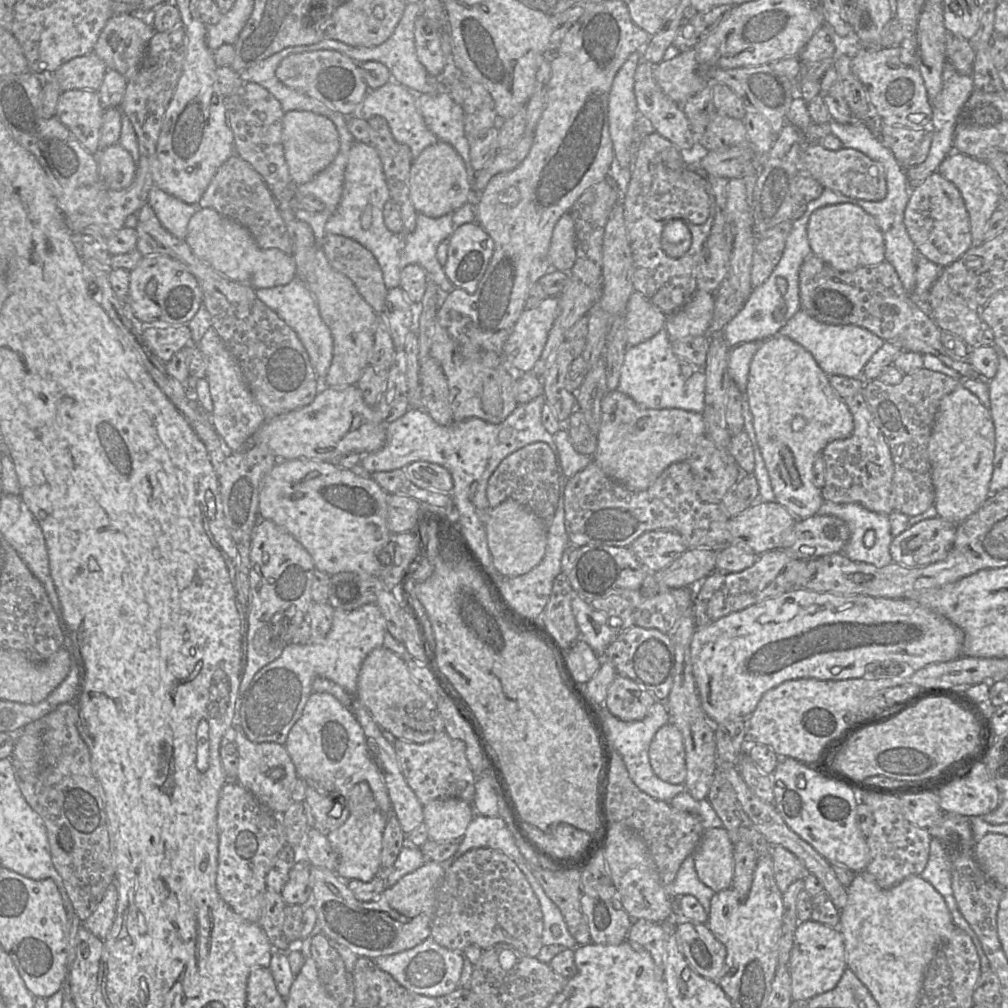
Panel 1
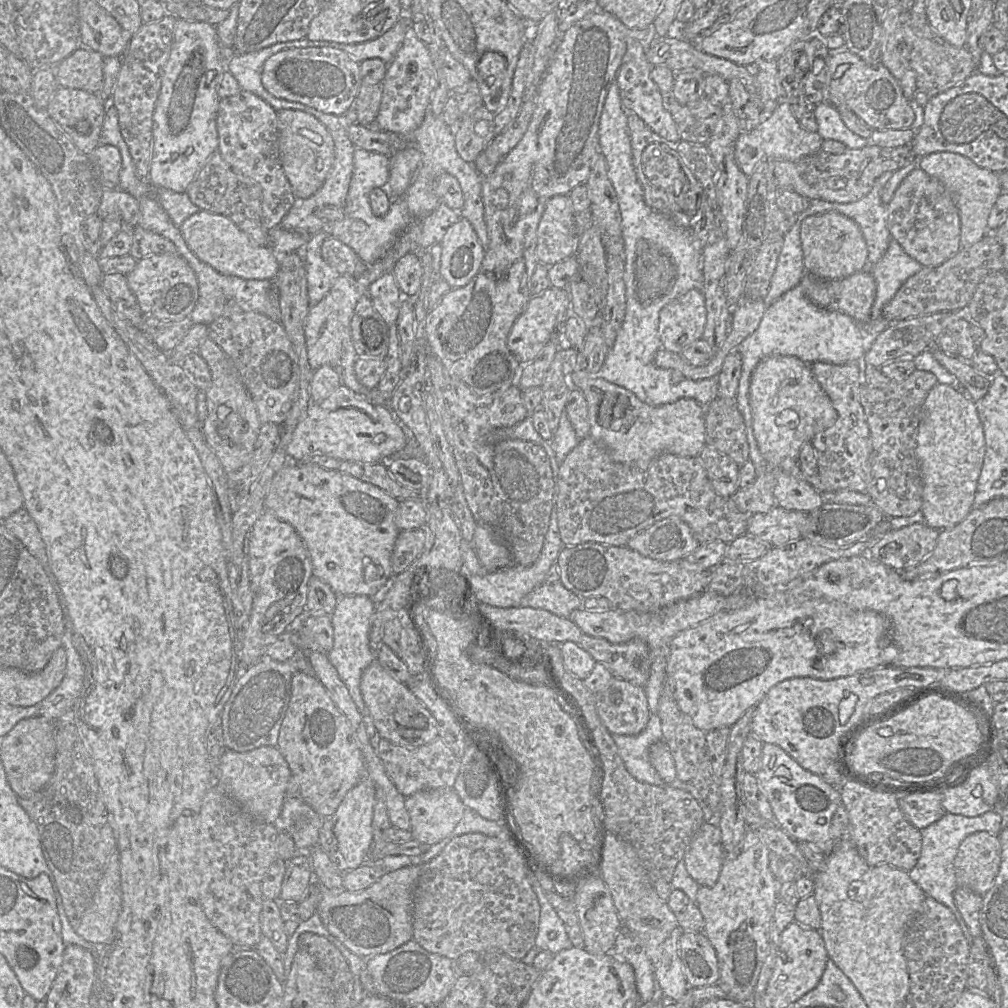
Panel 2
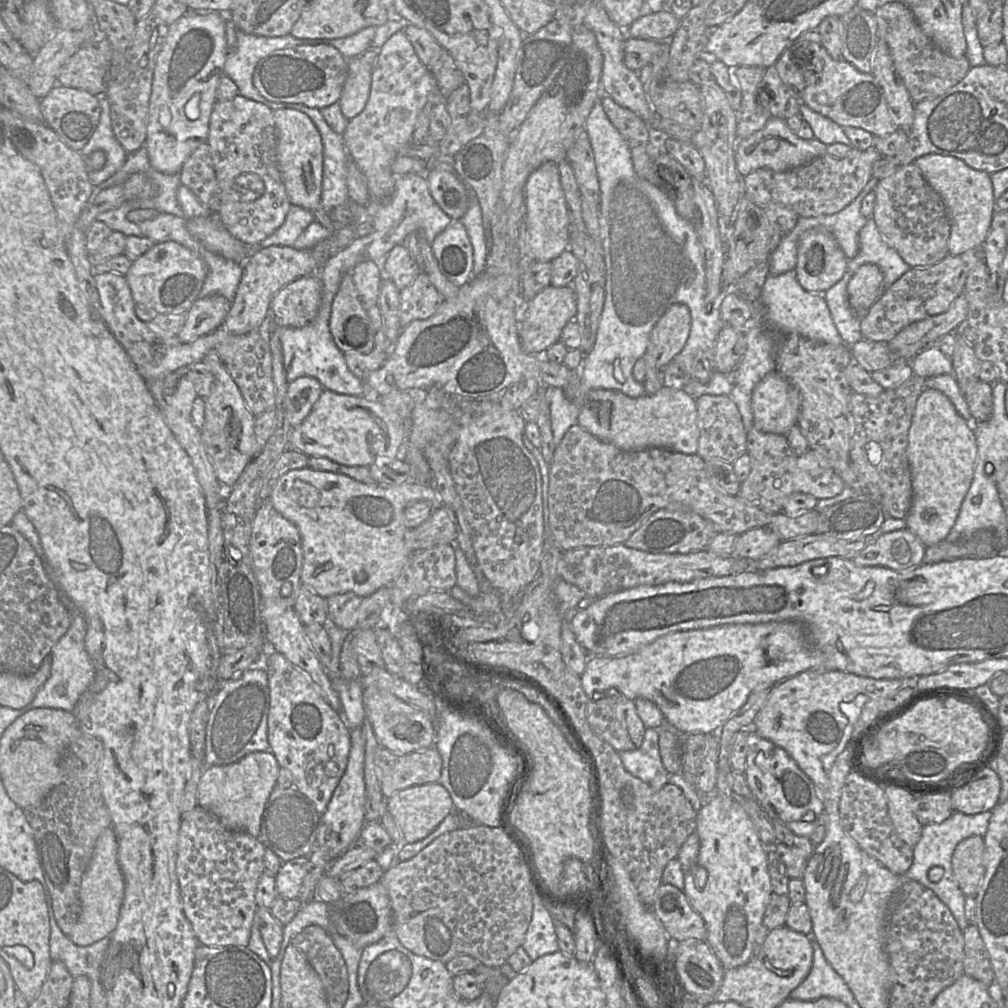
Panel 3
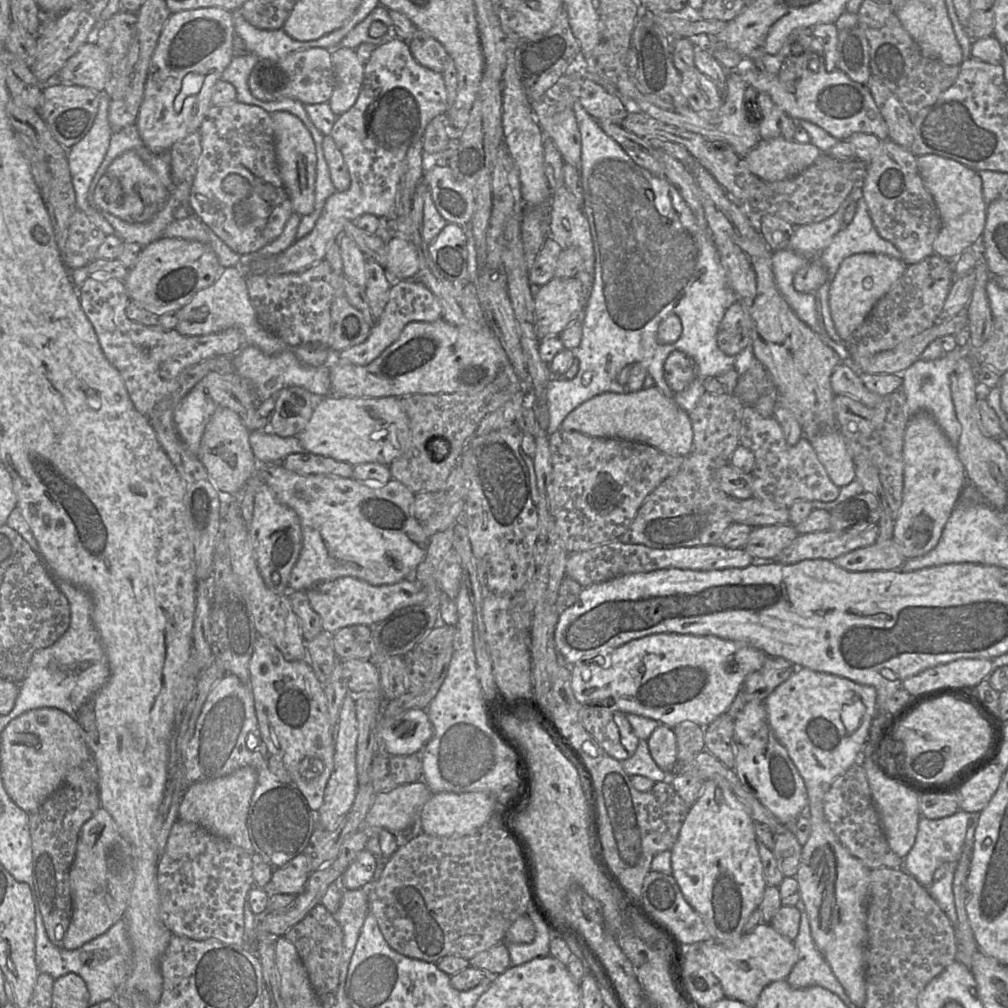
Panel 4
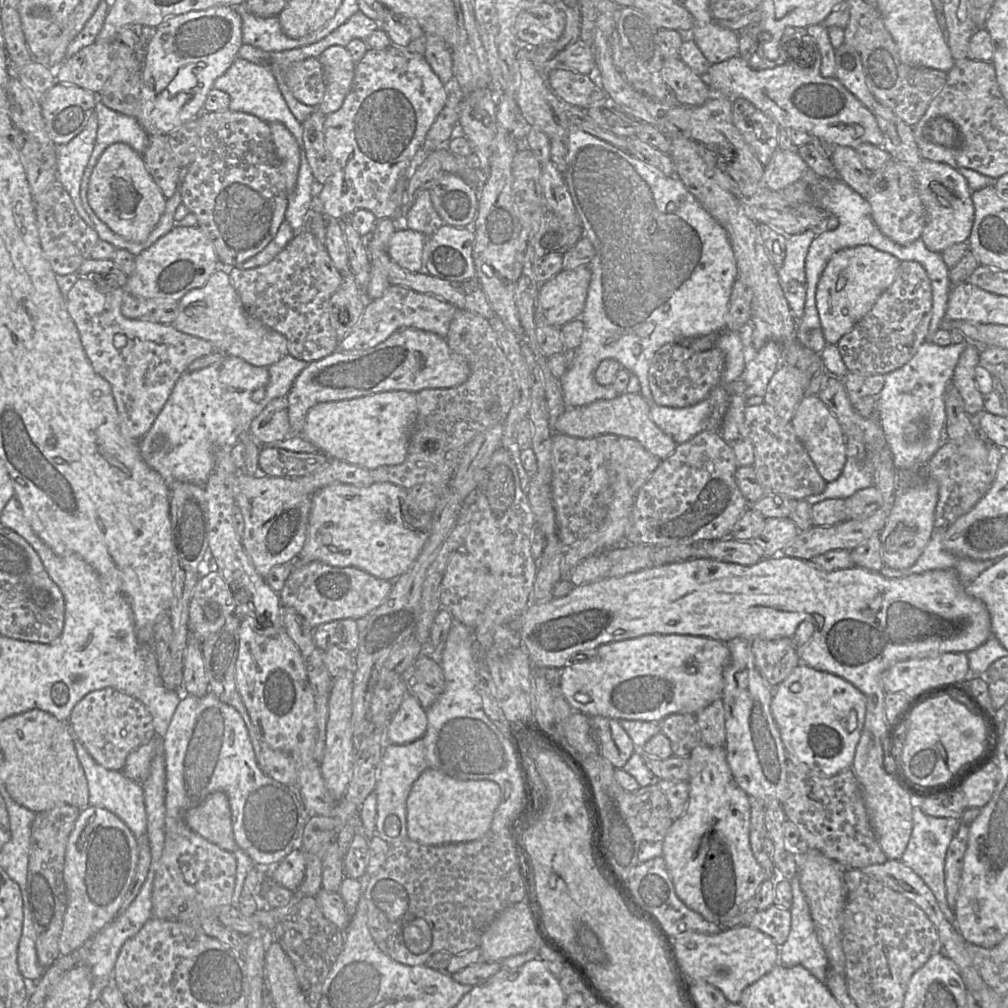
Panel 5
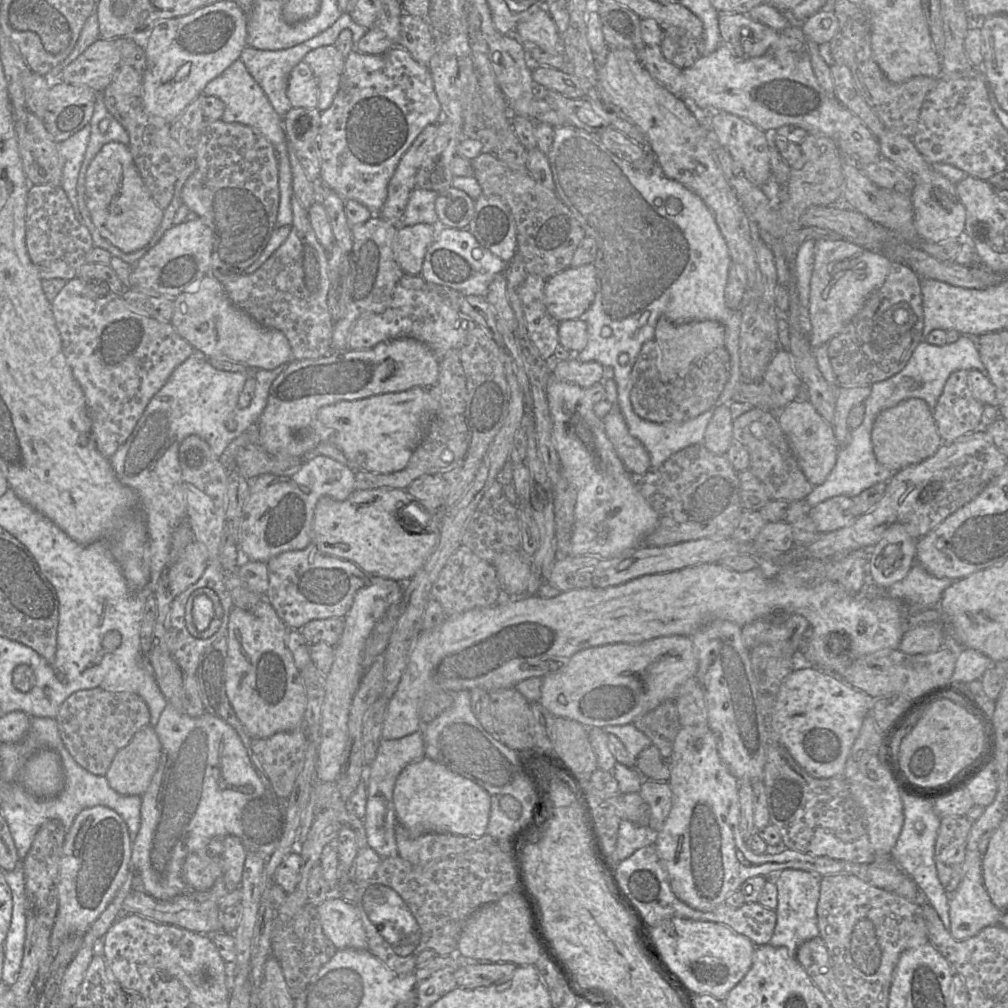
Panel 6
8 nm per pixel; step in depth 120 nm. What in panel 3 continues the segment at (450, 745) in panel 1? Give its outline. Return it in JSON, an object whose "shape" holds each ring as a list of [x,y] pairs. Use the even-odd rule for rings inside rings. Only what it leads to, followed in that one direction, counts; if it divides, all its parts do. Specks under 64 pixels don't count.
{"shape":[[[379,746],[375,764],[384,798],[389,798],[412,786],[438,782],[442,758],[434,746],[405,755],[393,754]]]}

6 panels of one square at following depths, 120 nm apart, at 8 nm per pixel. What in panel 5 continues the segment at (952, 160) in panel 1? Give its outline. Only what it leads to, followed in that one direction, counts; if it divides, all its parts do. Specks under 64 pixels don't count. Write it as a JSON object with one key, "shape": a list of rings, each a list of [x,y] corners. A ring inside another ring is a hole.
{"shape":[[[922,160],[914,170],[915,184],[926,213],[926,223],[921,240],[926,247],[936,253],[942,253],[948,247],[967,242],[974,222],[974,204],[972,190],[966,178],[958,169],[945,163]]]}

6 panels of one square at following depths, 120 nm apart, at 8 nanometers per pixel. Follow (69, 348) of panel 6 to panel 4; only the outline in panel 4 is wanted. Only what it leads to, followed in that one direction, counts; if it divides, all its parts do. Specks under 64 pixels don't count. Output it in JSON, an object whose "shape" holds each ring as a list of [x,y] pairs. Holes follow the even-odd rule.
{"shape":[[[103,273],[96,275],[104,275],[105,277],[93,278],[88,275],[79,288],[81,307],[93,325],[105,357],[120,373],[135,409],[149,420],[155,405],[177,390],[179,375],[185,368],[210,357],[232,356],[245,344],[245,338],[236,328],[228,328],[209,335],[184,336],[175,329],[151,328],[134,322],[126,315],[126,307],[130,298],[125,282]]]}

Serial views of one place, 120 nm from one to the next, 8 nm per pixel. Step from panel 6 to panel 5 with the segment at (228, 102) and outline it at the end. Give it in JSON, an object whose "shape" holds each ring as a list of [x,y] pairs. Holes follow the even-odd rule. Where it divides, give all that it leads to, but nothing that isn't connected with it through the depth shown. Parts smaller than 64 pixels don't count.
{"shape":[[[238,56],[229,69],[215,80],[213,88],[229,95],[229,110],[252,114],[268,124],[280,122],[285,125],[295,137],[302,151],[302,123],[290,111],[274,76],[267,69]],[[302,151],[297,183],[294,191],[288,195],[288,206],[285,213],[285,222],[291,226],[295,233],[305,229],[305,217],[312,199],[313,182],[311,168]]]}

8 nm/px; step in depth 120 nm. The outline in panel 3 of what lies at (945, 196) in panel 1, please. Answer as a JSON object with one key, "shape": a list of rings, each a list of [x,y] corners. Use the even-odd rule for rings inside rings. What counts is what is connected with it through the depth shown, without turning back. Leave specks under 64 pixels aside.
{"shape":[[[915,163],[897,170],[892,175],[879,180],[875,189],[876,198],[873,219],[884,240],[894,248],[911,267],[934,265],[949,255],[950,220],[941,196],[928,184]]]}

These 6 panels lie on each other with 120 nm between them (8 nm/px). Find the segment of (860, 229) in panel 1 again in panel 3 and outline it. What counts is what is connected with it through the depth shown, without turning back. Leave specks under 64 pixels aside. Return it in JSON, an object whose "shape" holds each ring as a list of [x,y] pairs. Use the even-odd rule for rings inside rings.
{"shape":[[[822,227],[805,231],[798,242],[796,264],[797,279],[808,292],[823,294],[833,287],[845,274],[849,259],[836,238]]]}

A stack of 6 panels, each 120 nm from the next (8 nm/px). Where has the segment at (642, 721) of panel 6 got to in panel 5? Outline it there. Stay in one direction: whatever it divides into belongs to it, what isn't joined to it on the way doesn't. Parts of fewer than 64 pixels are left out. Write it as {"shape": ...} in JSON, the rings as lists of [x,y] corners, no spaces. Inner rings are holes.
{"shape":[[[672,714],[660,721],[659,726],[660,732],[669,739],[674,756],[688,757],[701,744],[695,715]]]}

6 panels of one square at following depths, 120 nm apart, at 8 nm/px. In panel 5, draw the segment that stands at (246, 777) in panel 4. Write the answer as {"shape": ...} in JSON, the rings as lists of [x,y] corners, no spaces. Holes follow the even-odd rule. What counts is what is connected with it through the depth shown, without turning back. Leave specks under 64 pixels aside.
{"shape":[[[223,792],[209,795],[198,806],[188,810],[184,822],[223,850],[234,852],[239,848],[234,840],[229,800]]]}

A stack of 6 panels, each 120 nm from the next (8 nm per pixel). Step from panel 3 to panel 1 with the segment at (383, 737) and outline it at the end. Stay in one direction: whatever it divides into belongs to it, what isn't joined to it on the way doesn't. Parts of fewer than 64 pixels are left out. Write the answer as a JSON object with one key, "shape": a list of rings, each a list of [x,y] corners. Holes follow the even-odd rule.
{"shape":[[[383,646],[372,650],[363,661],[354,698],[366,708],[381,729],[389,731],[397,740],[422,744],[444,732],[443,719],[432,697],[414,682],[405,662]]]}

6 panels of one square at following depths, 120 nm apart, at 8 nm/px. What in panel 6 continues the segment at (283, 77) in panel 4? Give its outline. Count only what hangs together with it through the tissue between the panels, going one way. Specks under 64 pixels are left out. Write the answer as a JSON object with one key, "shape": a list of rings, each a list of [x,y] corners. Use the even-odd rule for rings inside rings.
{"shape":[[[304,61],[298,63],[289,75],[287,97],[293,108],[316,108],[318,105],[318,81]]]}

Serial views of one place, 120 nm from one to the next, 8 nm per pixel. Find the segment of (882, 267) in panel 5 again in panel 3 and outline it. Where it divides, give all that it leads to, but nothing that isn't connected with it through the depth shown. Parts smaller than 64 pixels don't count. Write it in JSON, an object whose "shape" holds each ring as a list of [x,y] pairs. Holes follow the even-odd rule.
{"shape":[[[864,264],[850,279],[847,292],[852,310],[865,317],[872,305],[885,292],[884,277],[875,264]]]}

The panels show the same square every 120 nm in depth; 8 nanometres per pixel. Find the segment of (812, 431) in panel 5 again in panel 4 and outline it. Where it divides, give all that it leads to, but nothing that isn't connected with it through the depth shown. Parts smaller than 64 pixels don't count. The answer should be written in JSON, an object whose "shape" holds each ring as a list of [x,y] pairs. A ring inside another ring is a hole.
{"shape":[[[839,429],[817,435],[809,442],[833,484],[841,488],[856,479],[853,458]]]}

